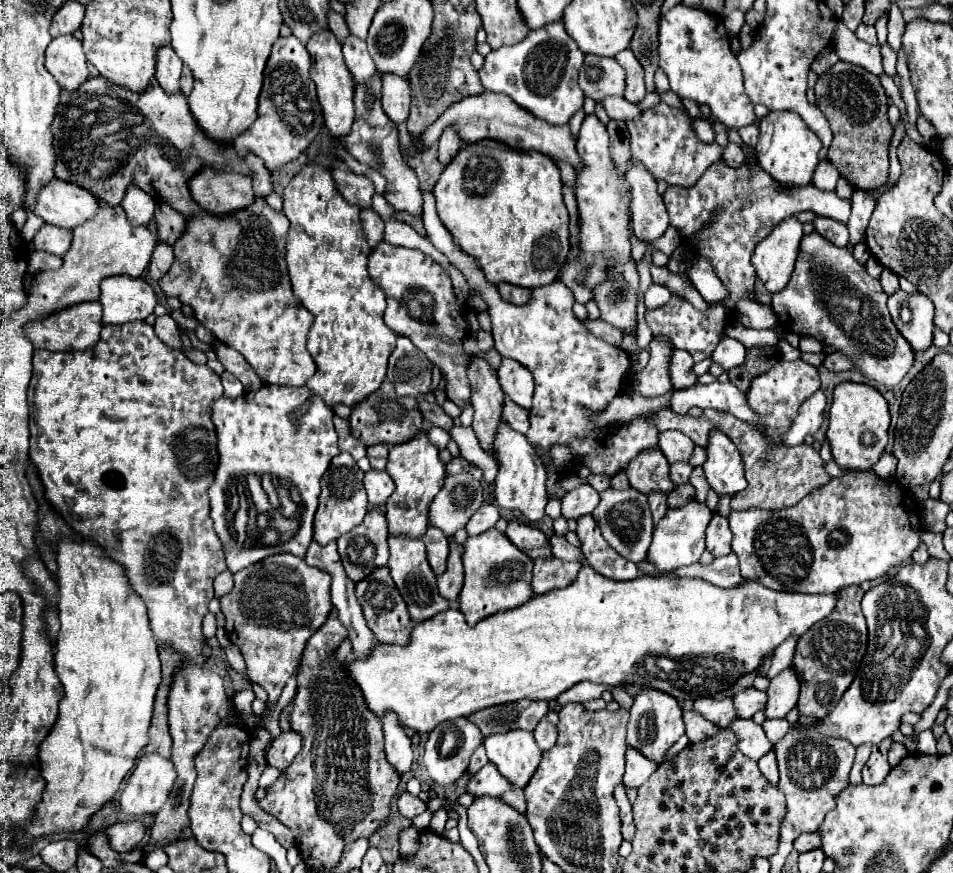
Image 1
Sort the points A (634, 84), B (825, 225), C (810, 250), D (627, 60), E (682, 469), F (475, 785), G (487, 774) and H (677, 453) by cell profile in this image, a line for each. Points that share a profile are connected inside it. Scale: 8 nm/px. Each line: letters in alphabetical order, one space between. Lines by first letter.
A D
B
C
E
F G
H

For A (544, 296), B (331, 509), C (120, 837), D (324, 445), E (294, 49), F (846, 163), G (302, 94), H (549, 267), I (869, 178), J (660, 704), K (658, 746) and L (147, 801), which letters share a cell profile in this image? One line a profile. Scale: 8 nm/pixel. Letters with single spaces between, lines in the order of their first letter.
A
B
C
D
E G
F I
H
J K
L

